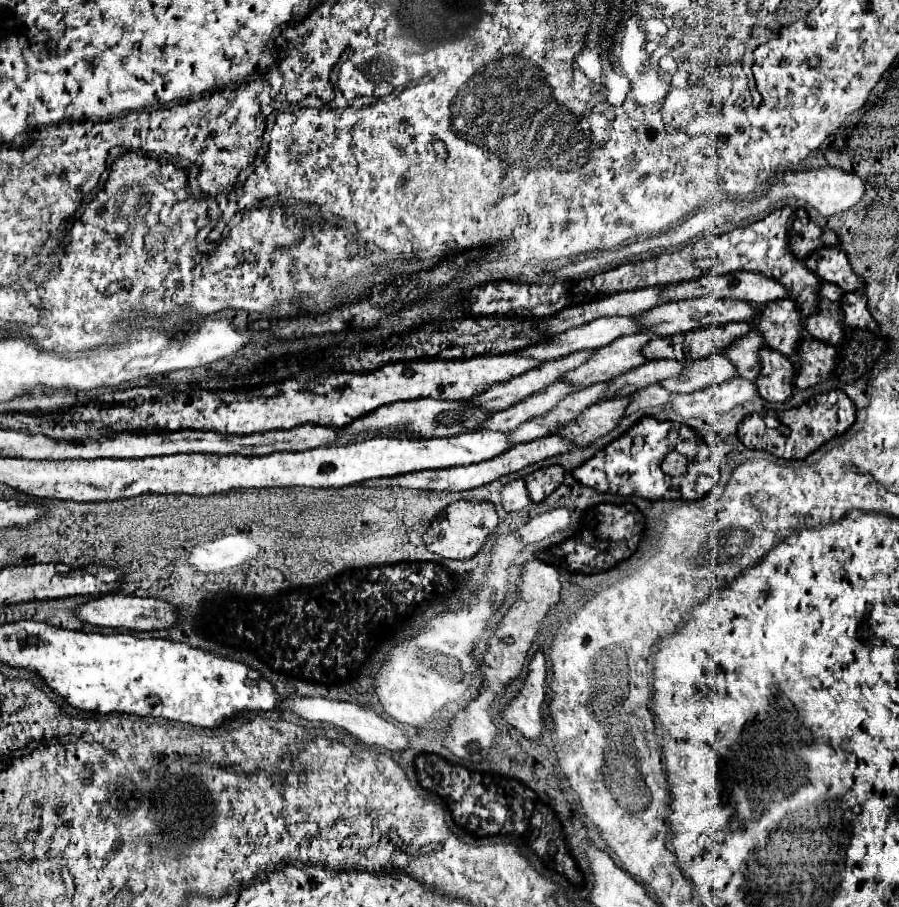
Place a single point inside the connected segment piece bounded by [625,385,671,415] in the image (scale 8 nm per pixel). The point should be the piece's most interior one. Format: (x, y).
(654, 396)

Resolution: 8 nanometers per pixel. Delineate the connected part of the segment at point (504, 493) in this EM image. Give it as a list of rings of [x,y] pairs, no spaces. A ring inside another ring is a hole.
[[[513,479],[513,481],[503,485],[503,489],[501,489],[501,503],[503,503],[505,511],[521,511],[527,505],[531,505],[529,491],[527,491],[523,479]]]

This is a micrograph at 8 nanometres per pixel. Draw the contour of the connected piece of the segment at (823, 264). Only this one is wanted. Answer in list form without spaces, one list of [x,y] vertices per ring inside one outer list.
[[[837,247],[817,249],[817,253],[811,253],[811,257],[807,257],[805,265],[821,279],[841,287],[845,293],[863,287],[863,281],[853,273],[847,257]]]

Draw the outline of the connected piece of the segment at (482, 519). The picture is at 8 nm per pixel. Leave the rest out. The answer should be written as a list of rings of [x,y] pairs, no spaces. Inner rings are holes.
[[[457,501],[451,503],[431,521],[427,535],[423,537],[427,549],[445,559],[471,559],[479,547],[485,543],[485,537],[491,535],[497,527],[497,513],[489,501]]]

